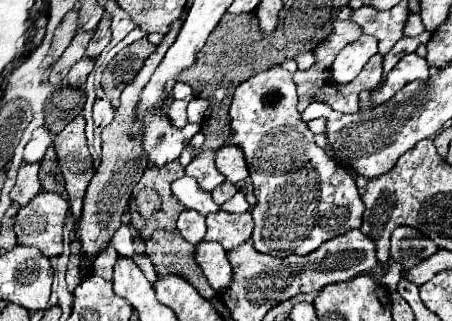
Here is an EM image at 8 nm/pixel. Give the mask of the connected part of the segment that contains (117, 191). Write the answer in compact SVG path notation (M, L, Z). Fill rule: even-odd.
M183 17L177 25L173 25L169 29L169 33L163 37L161 45L155 49L155 53L145 61L143 69L137 73L137 77L133 79L133 83L129 83L123 93L121 93L121 105L115 111L115 119L103 129L101 133L101 141L103 141L103 157L101 157L101 165L97 167L85 199L83 199L83 215L77 221L79 227L75 227L75 235L79 239L83 257L81 257L81 277L85 279L91 273L91 261L107 249L107 245L111 243L115 231L121 227L121 215L129 203L133 185L139 181L139 177L143 175L143 171L147 169L147 157L143 157L143 153L139 153L139 145L135 145L135 115L133 109L137 105L139 99L139 91L143 89L143 85L149 81L151 73L155 71L155 65L159 65L159 61L163 59L163 53L167 53L169 45L175 41L177 33L179 33L179 25L183 25Z

